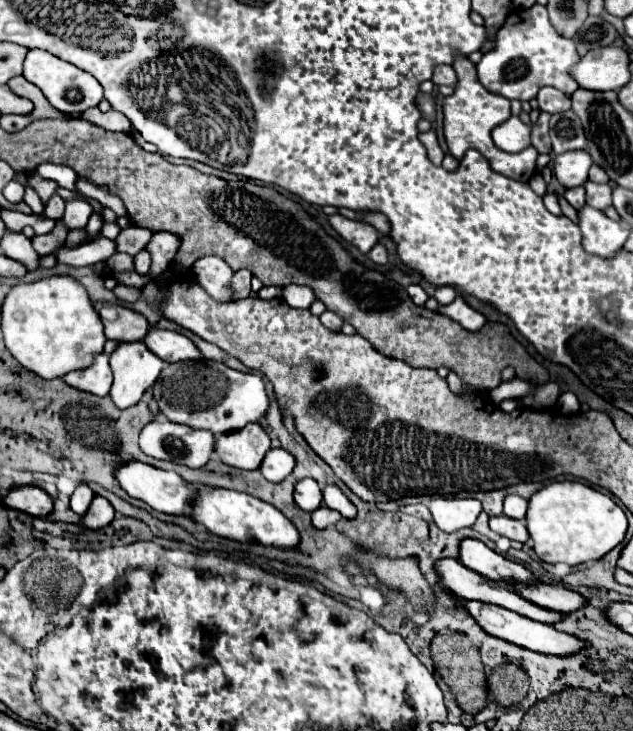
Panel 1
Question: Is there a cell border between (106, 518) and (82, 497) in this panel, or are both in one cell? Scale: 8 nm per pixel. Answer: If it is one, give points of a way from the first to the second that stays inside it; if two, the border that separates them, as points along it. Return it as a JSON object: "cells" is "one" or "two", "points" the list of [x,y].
{"cells":"two","points":[[80,517],[86,514],[86,511],[88,511],[88,509],[90,508],[90,505],[92,504],[95,495]]}

